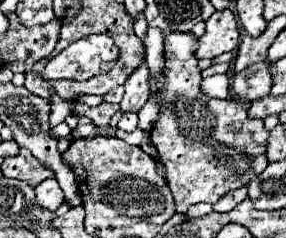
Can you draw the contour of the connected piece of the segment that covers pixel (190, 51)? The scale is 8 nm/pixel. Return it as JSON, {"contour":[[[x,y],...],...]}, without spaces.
{"contour":[[[167,32],[165,34],[165,68],[163,82],[149,78],[149,92],[159,96],[159,118],[151,128],[151,140],[159,150],[159,162],[165,166],[165,180],[175,200],[175,210],[185,214],[189,206],[207,202],[215,204],[229,190],[247,186],[251,178],[261,174],[267,166],[265,148],[269,132],[263,120],[253,120],[247,116],[249,102],[243,100],[215,100],[201,92],[201,70],[197,68],[197,36],[193,32]]]}

